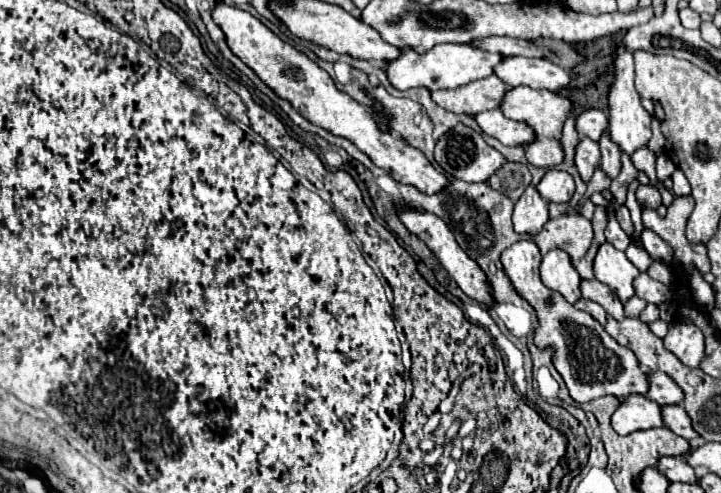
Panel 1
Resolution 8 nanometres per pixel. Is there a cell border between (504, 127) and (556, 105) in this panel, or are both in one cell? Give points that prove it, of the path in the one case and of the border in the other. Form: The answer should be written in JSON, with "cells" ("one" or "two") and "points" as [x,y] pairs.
{"cells":"two","points":[[500,109],[507,118],[526,122],[529,124],[530,129],[534,130],[536,136],[534,142],[524,147]]}

